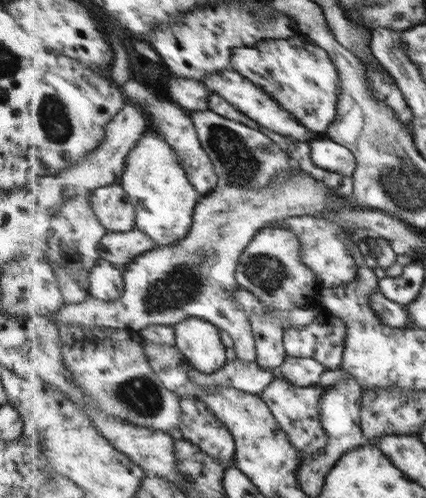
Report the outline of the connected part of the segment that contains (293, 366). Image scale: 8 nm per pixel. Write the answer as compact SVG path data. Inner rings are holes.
M291 356L280 366L280 375L301 387L319 385L326 368L314 358Z

